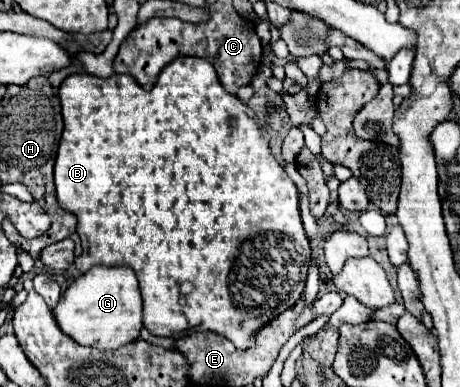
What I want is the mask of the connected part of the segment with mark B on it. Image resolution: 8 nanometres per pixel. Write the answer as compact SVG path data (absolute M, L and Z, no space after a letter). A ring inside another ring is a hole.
M176 58L170 62L158 76L154 88L142 90L140 84L128 74L112 74L110 78L98 78L92 74L72 74L58 88L64 132L60 138L56 164L54 164L54 184L56 184L56 200L64 210L70 210L78 218L76 234L80 236L82 254L76 258L76 268L80 272L90 270L92 266L130 266L140 282L142 300L144 300L144 326L156 336L178 338L184 332L196 330L214 330L228 340L232 340L238 348L250 346L250 334L262 328L262 324L270 322L278 312L294 306L300 294L304 292L306 272L310 262L310 244L300 220L298 208L298 188L292 178L286 174L284 166L272 156L268 146L268 134L262 126L256 124L250 108L236 96L228 94L216 76L214 66L204 58ZM184 284L190 284L192 290L182 290Z

